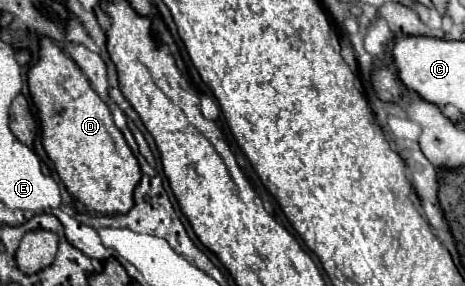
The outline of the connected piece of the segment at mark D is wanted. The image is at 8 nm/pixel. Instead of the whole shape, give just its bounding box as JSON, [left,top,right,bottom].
[28,37,140,215]

